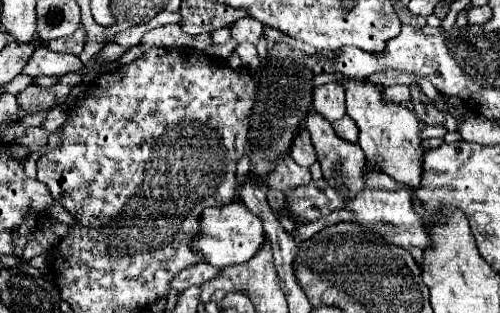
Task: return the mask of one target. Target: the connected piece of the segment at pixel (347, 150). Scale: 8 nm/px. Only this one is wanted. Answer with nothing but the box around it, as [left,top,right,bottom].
[307,110,365,196]

